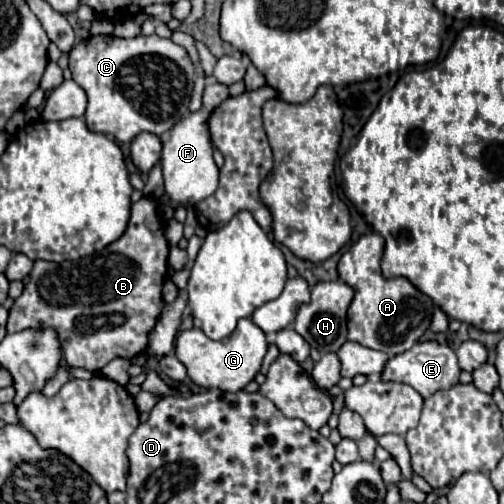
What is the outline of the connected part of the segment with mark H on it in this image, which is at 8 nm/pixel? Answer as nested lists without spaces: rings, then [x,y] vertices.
[[[332,280],[332,282],[318,282],[312,288],[312,300],[308,304],[302,304],[298,314],[296,314],[296,324],[294,330],[320,354],[330,354],[338,352],[342,344],[348,340],[348,326],[346,326],[346,310],[352,302],[354,290],[342,282],[342,280]]]

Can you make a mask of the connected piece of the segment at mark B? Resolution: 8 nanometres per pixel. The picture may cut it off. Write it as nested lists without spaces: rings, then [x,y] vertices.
[[[140,198],[138,202],[132,204],[130,222],[128,222],[126,232],[116,242],[108,244],[104,250],[100,250],[92,256],[80,258],[80,260],[70,260],[70,262],[60,262],[60,264],[48,262],[48,260],[36,260],[34,262],[34,268],[30,272],[30,282],[24,286],[24,292],[14,300],[14,306],[10,308],[8,332],[20,332],[20,330],[26,330],[26,328],[34,328],[34,330],[54,328],[58,332],[58,340],[60,340],[60,346],[62,346],[62,352],[64,352],[64,360],[72,368],[86,368],[86,370],[94,372],[94,370],[102,370],[114,358],[134,358],[136,354],[146,350],[148,332],[156,324],[158,312],[162,310],[162,286],[164,286],[164,280],[166,280],[166,266],[168,266],[168,242],[166,242],[166,236],[164,236],[164,224],[162,224],[162,218],[160,218],[160,212],[158,212],[158,202],[152,200],[152,198]]]

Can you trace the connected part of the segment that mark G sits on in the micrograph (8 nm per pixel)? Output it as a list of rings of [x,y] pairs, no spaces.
[[[240,318],[238,328],[222,340],[210,340],[200,328],[182,330],[176,338],[174,350],[176,350],[176,358],[186,366],[188,376],[192,378],[194,384],[202,388],[238,392],[258,374],[262,358],[268,350],[268,342],[266,342],[266,334],[252,320]]]

